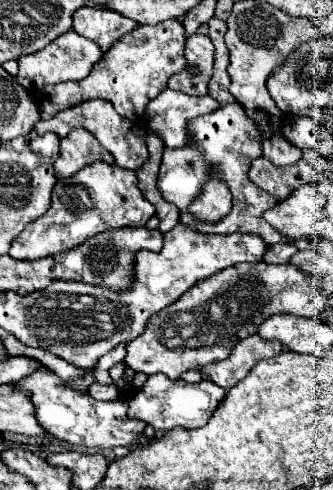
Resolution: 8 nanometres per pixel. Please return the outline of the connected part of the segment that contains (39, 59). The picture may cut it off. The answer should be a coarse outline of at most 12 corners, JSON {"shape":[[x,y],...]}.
{"shape":[[67,31],[19,59],[17,83],[39,91],[81,81],[97,43]]}

